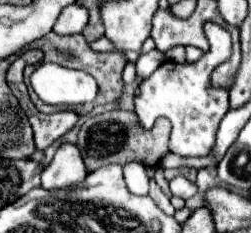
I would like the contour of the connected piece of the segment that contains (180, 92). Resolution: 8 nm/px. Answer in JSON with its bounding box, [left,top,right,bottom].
[137,21,232,157]

